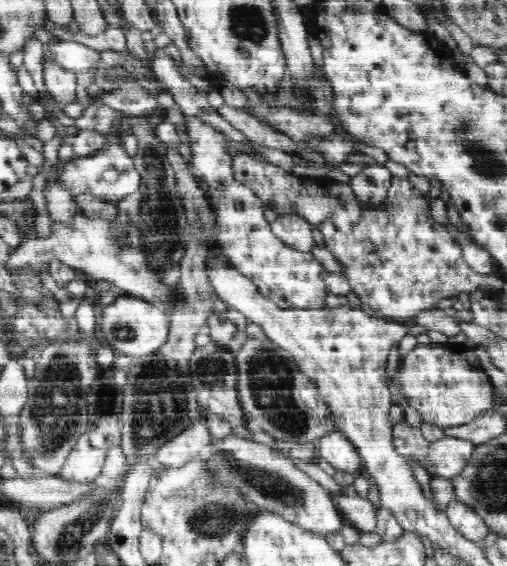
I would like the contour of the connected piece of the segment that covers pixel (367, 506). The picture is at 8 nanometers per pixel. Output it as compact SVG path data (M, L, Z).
M339 494L335 496L334 501L348 524L363 532L375 532L378 509L366 497Z

